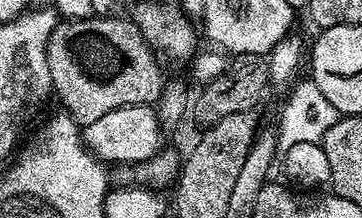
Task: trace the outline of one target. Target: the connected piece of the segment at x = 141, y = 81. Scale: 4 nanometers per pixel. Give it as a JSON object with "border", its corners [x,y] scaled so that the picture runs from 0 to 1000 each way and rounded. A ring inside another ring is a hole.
{"border":[[[273,73],[265,83],[210,83],[202,92],[163,96],[152,119],[144,165],[133,183],[133,220],[127,252],[133,257],[133,330],[144,349],[144,413],[171,463],[169,486],[180,518],[204,537],[207,560],[218,569],[246,569],[254,550],[276,550],[276,532],[290,532],[296,514],[320,514],[320,495],[343,495],[345,486],[412,486],[434,472],[436,454],[448,440],[448,417],[464,390],[464,362],[448,344],[450,289],[442,280],[439,252],[403,197],[403,170],[387,147],[378,101],[362,92],[356,78],[326,83],[337,73]]]}

